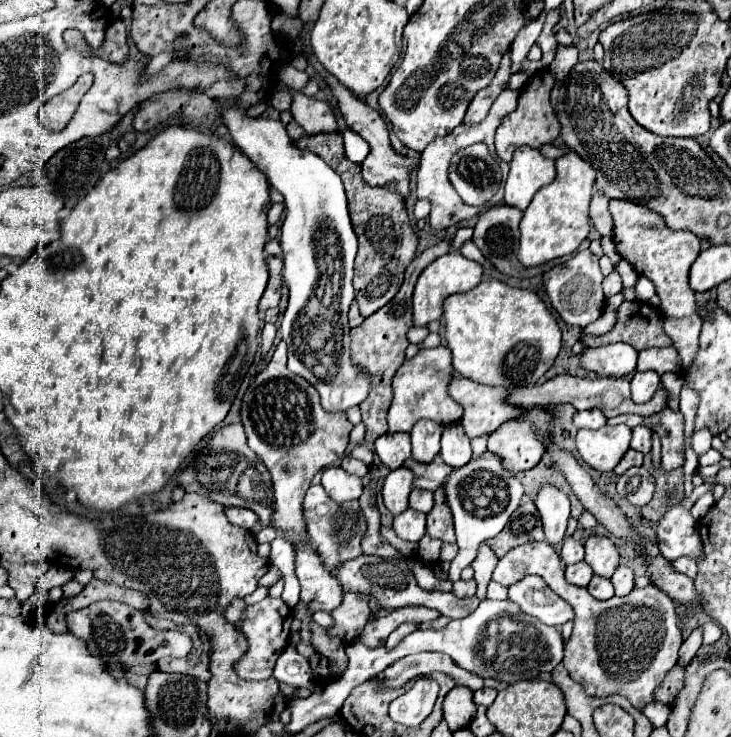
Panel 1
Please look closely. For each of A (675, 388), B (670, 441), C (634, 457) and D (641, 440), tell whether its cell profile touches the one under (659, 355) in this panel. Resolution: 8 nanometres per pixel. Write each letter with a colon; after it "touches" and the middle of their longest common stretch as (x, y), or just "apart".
A: touches (671, 371)
B: apart
C: apart
D: apart

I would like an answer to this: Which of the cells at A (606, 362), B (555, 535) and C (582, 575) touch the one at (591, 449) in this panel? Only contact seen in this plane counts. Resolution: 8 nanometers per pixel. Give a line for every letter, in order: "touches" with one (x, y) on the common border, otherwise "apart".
A: apart
B: apart
C: apart

